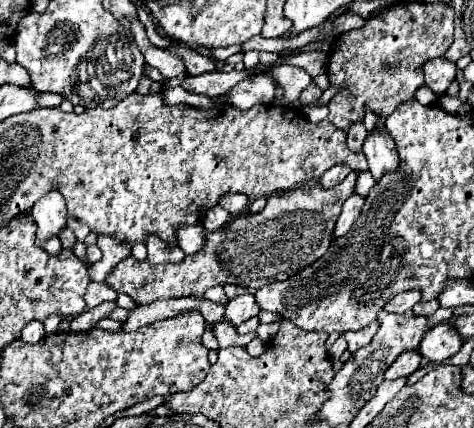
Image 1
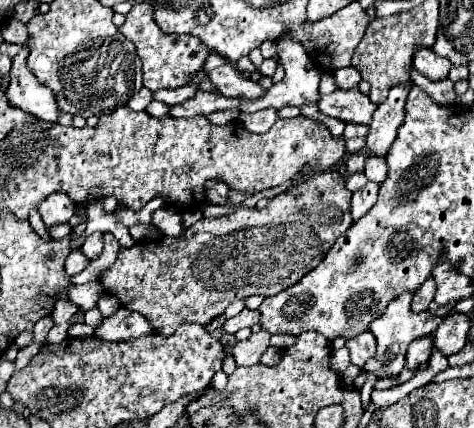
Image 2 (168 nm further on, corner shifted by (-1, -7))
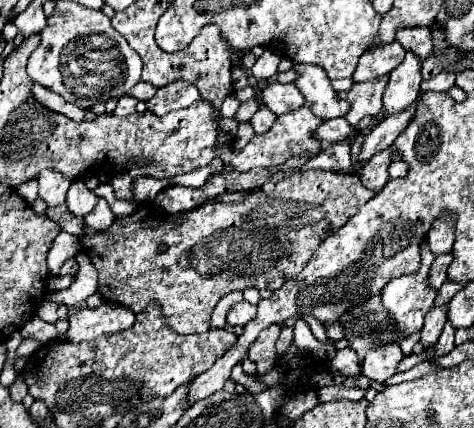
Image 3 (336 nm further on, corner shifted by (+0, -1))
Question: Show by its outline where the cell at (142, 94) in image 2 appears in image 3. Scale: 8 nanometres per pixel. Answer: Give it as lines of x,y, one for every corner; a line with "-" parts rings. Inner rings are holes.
125,95
125,97
121,97
119,101
117,101
117,107
115,107
115,115
119,115
119,117
123,117
123,115
129,115
129,113
133,113
135,111
135,105
137,105
137,99
135,97
131,97
131,95

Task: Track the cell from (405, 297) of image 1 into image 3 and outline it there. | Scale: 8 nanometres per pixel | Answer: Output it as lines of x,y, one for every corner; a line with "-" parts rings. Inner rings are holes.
447,253
445,257
435,257
435,261
429,269
429,277
427,277
427,285
431,289
439,289
447,281
447,267
449,267
451,259
453,259
451,253

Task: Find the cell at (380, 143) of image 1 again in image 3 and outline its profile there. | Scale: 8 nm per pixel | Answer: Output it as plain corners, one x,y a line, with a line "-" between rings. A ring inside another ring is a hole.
407,53
403,63
391,71
389,83
383,95
383,109
381,117
393,117
409,109
409,105
417,99
419,95
419,85
421,85
421,59
413,57
413,53

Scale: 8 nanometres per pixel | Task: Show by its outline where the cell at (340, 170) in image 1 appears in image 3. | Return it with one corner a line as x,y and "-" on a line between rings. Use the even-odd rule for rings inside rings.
411,105
411,109
409,109
409,113
401,113
401,117
387,117
385,121
377,123
377,125
371,129
371,133
365,137
363,145
361,145
359,165
361,165
361,167
367,165
369,159
371,159
375,153
379,153
379,151
391,147
393,141
395,141
395,137
397,137
397,133
401,133
401,129
405,129
405,125
409,123
409,117
413,117
413,105

